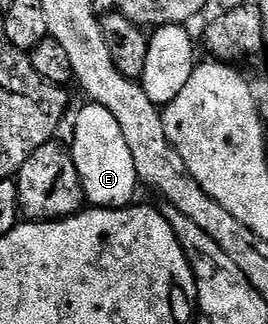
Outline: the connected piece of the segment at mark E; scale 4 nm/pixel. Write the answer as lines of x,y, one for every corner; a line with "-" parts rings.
89,102
76,115
76,124
72,127
72,143
70,150
72,160
78,169
78,177
82,181
85,200
93,208
126,207
133,202
138,188
134,157
126,146
126,137
122,137
122,129
118,121
114,121
111,113
106,113
102,105

